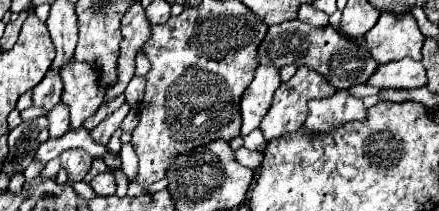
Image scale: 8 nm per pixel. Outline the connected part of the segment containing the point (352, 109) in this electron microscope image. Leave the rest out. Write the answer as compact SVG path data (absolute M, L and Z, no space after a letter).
M336 90L334 96L308 102L310 114L304 122L304 130L310 132L330 132L336 126L342 126L350 120L364 120L368 108L362 104L362 98L350 96L348 90Z

